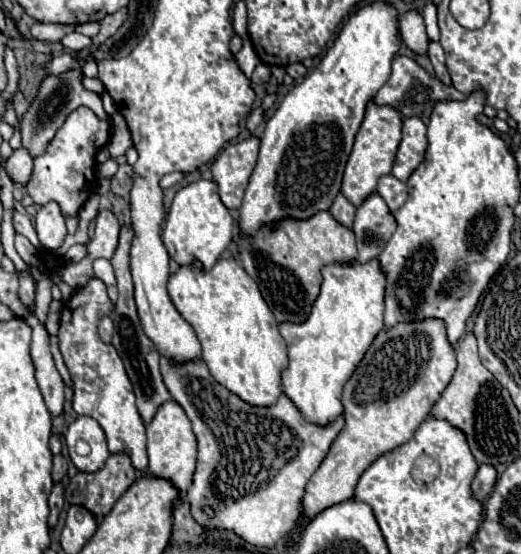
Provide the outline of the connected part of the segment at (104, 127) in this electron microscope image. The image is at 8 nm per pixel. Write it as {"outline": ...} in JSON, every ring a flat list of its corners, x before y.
{"outline":[[79,107,73,111,63,127,57,131,47,153,35,159,31,181,27,183,27,193,37,205,47,205,55,201,65,217,75,217,81,205,97,191,95,177,95,155,111,137,111,121,99,119,91,109]]}

